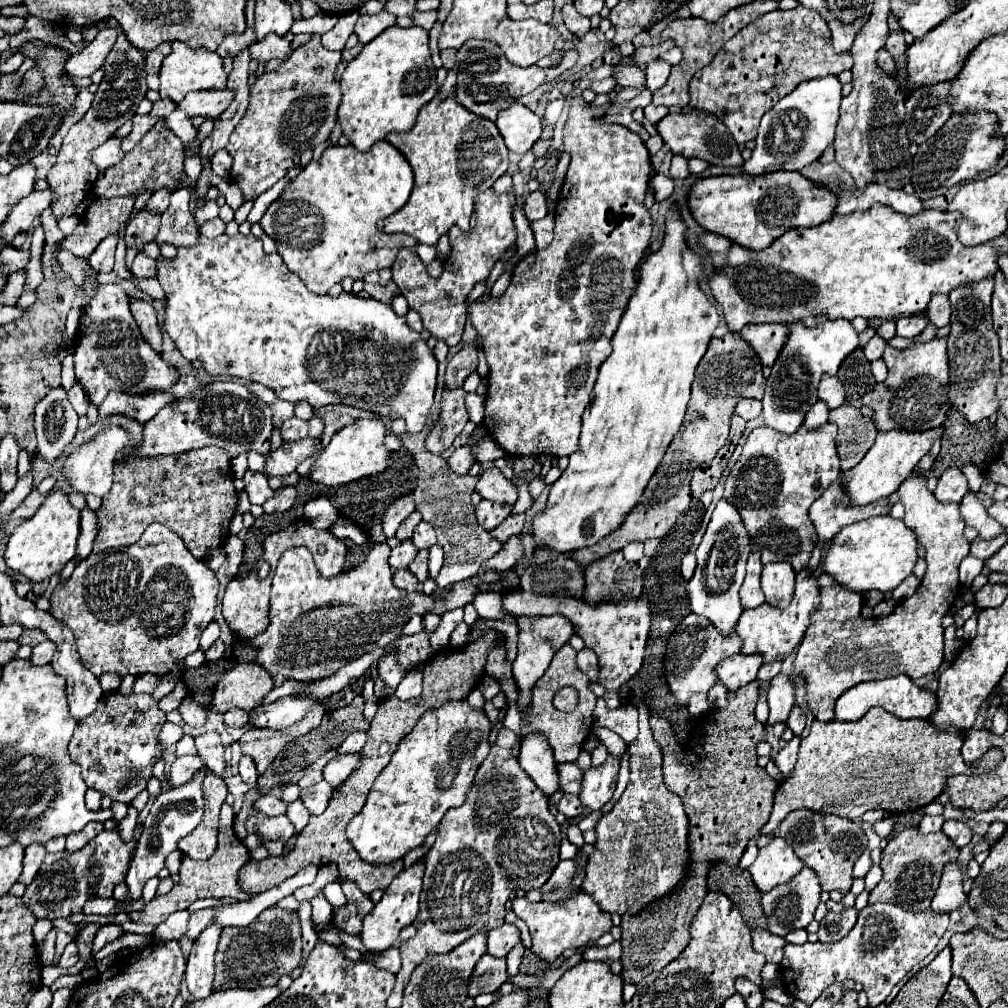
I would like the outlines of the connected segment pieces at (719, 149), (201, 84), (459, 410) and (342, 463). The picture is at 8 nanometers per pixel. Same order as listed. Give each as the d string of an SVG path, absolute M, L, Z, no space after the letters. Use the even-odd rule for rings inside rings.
M697 109L687 113L669 113L655 125L655 129L663 139L665 151L671 151L673 155L683 155L685 159L697 157L697 159L709 161L711 165L721 165L721 167L739 167L743 163L737 143L721 125L713 125L713 115L709 113L703 113Z
M173 41L171 43L173 51L163 59L161 65L161 87L159 93L161 97L169 97L175 103L181 103L183 97L189 91L201 91L201 89L223 89L227 83L227 73L223 69L223 59L213 53L213 51L205 51L205 49L197 49L193 51L187 43L183 41Z
M443 389L441 415L427 437L427 449L433 455L441 455L445 449L453 445L455 437L463 431L467 421L469 421L469 413L465 407L465 391L463 389Z
M357 419L343 427L343 431L335 433L331 443L321 451L309 477L323 485L347 485L351 481L383 473L391 459L391 451L385 447L385 433L387 429L381 419Z

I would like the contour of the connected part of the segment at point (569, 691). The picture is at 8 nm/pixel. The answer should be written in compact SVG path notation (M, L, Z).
M564 687L556 693L554 706L562 712L572 712L578 702L577 691L573 687Z

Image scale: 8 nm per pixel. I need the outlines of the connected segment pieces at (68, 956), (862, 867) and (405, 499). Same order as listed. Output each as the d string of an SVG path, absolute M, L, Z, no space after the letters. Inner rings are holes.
M71 941L71 943L65 947L65 951L63 951L63 955L61 955L59 965L61 965L61 967L65 967L65 969L69 969L69 967L73 967L77 961L79 961L79 955L77 955L77 943L75 943L75 941Z
M865 849L863 851L863 855L859 857L859 861L855 863L855 869L853 869L853 873L855 873L855 879L859 879L859 877L865 877L867 875L867 871L871 869L871 851L869 849Z
M407 493L403 495L401 499L397 499L383 515L383 531L387 535L387 539L391 539L395 535L395 531L399 529L401 521L411 515L415 511L415 501L413 501L413 493Z

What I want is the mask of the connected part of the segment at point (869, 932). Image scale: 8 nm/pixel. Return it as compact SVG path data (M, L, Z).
M875 903L867 905L859 913L857 925L847 937L837 943L805 943L805 945L787 945L785 957L779 965L785 991L811 1005L831 983L853 979L863 985L863 991L869 997L869 1005L877 1007L883 1003L891 989L917 965L921 963L939 943L947 931L949 915L935 913L933 909L925 911L905 911L895 903Z

